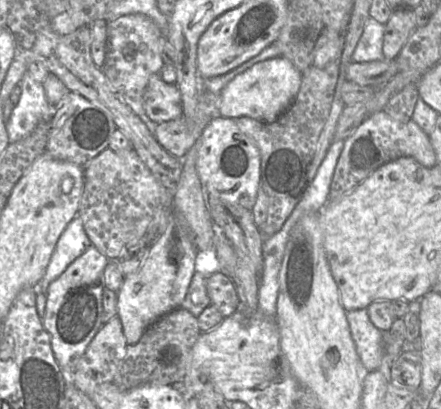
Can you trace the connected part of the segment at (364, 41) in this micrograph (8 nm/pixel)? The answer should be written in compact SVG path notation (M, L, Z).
M369 17L352 54L352 62L362 63L383 60L384 31L385 24L381 24Z

